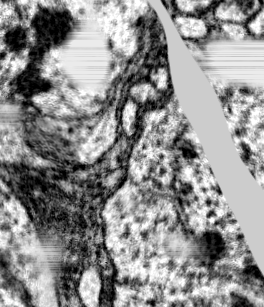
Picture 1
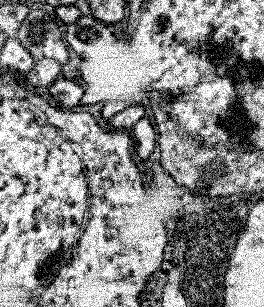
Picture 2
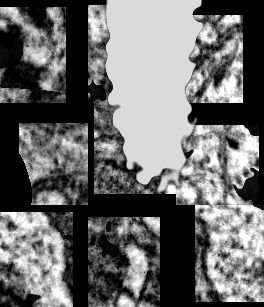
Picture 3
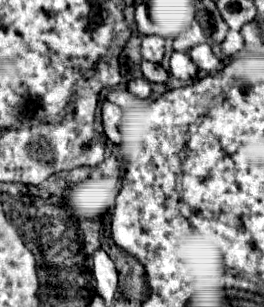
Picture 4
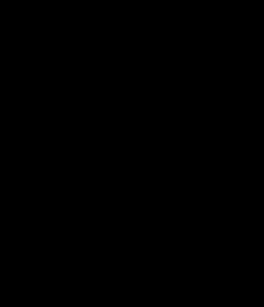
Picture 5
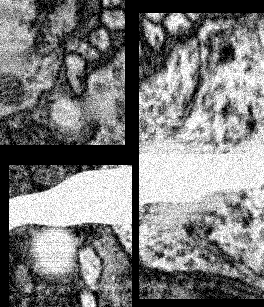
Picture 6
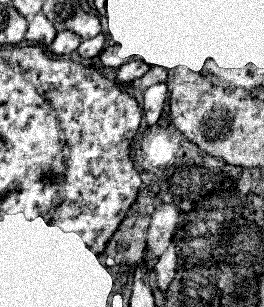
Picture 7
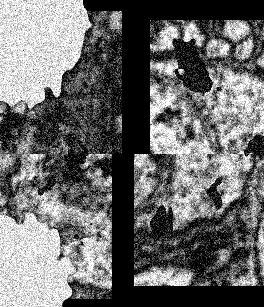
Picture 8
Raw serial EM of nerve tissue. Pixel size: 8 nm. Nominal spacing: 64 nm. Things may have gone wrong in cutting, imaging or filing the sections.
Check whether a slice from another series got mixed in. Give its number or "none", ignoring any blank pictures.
none

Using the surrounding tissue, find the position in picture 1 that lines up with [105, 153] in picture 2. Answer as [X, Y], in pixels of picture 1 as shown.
[157, 124]

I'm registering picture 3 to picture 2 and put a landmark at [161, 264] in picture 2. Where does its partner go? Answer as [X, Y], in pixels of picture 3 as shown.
[143, 233]

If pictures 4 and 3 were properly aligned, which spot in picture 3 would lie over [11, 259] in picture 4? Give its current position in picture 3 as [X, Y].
[37, 238]

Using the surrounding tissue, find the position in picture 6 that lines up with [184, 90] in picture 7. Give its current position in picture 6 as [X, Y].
[45, 56]

